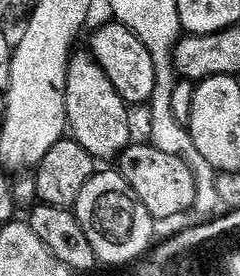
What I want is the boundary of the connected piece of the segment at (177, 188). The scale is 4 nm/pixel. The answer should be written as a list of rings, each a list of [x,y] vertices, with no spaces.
[[[135,140],[117,155],[117,169],[129,184],[129,188],[133,188],[141,204],[145,204],[152,219],[171,218],[182,210],[185,212],[191,210],[195,196],[195,180],[189,164],[185,164],[181,156],[171,156],[169,152],[161,152],[161,148],[153,148],[150,141]]]

